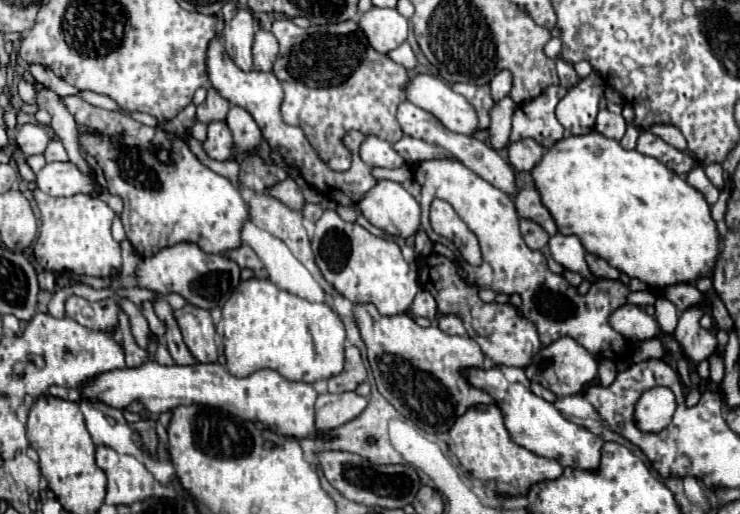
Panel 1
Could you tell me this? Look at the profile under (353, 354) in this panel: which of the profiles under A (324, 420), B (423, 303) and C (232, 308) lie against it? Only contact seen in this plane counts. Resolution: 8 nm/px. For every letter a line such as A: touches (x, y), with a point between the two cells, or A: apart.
A: touches (338, 392)
B: apart
C: touches (336, 373)

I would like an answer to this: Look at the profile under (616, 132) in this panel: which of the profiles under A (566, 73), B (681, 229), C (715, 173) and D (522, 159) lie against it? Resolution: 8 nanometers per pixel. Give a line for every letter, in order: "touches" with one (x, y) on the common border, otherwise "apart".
A: apart
B: touches (605, 136)
C: apart
D: apart

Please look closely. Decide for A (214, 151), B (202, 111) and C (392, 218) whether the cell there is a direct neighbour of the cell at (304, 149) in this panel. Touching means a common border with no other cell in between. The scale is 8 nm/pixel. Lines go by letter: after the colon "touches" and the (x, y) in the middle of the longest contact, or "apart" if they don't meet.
A: apart
B: touches (221, 94)
C: touches (367, 192)

